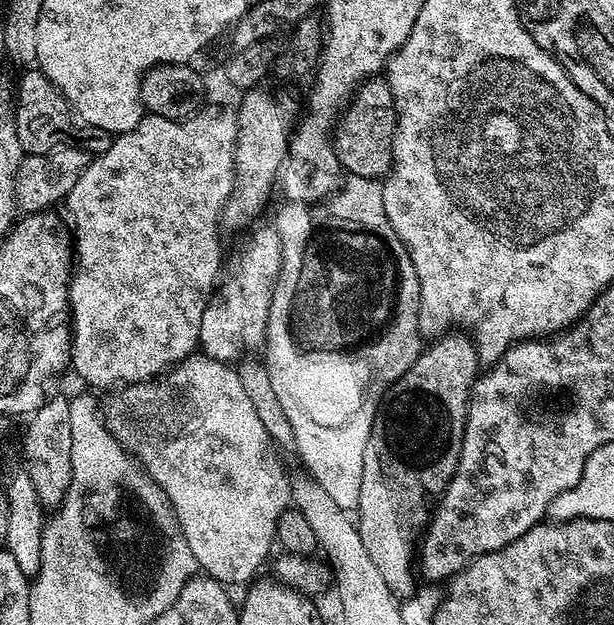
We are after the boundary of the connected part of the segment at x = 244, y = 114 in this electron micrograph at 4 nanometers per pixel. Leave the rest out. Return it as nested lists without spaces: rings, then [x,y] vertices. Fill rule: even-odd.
[[[259,86],[243,91],[242,101],[236,104],[238,114],[238,133],[236,134],[236,154],[234,155],[234,189],[226,199],[222,208],[221,227],[230,232],[238,232],[241,228],[249,229],[254,219],[266,208],[270,195],[275,195],[278,183],[278,172],[286,157],[290,145],[290,133],[300,119],[300,100],[290,92],[269,92],[266,86]]]

